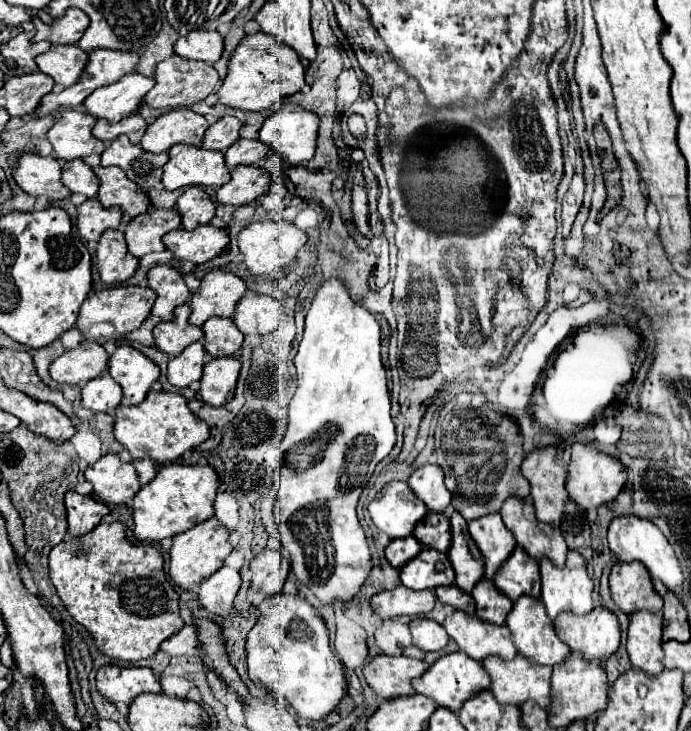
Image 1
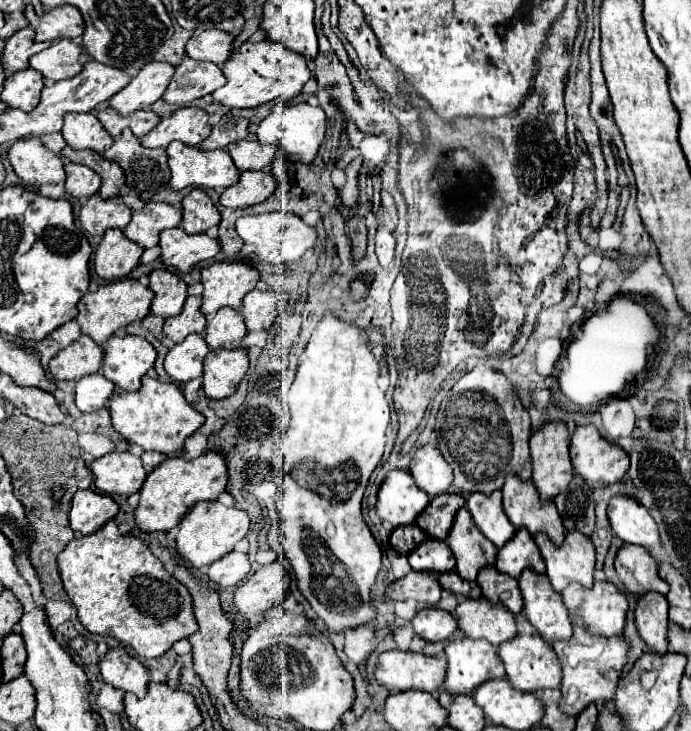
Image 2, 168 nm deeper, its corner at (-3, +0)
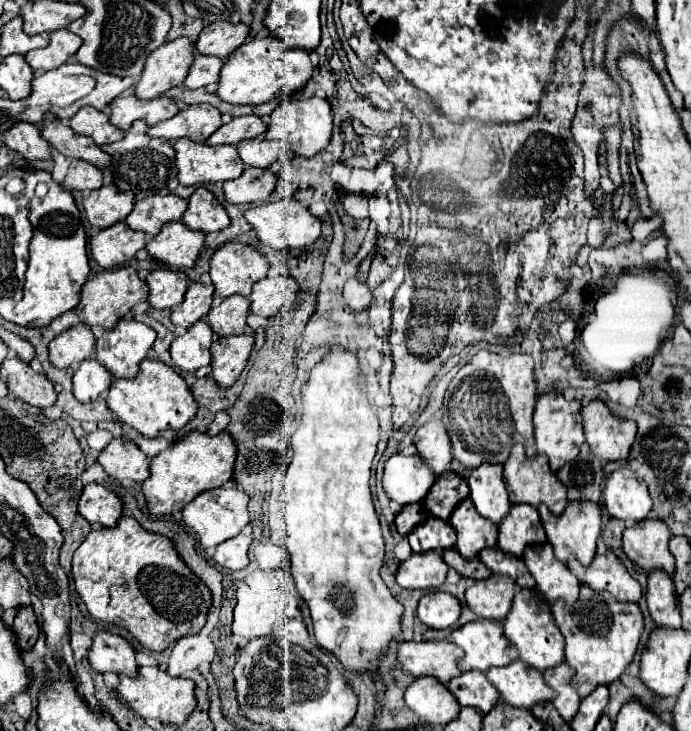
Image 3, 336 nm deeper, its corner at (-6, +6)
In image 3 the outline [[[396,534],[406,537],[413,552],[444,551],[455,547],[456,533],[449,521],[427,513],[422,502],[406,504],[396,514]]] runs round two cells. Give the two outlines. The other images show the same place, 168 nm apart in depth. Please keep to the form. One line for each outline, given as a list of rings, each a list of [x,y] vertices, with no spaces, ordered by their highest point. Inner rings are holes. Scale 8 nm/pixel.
[[[422,502],[406,504],[399,514],[396,514],[394,521],[396,534],[400,535],[401,538],[407,537],[407,534],[410,534],[411,530],[413,530],[415,526],[418,526],[420,522],[427,519],[428,516],[430,516],[430,514],[424,509]]]
[[[430,515],[407,534],[407,540],[413,552],[423,553],[429,550],[444,551],[455,547],[456,533],[449,521]]]

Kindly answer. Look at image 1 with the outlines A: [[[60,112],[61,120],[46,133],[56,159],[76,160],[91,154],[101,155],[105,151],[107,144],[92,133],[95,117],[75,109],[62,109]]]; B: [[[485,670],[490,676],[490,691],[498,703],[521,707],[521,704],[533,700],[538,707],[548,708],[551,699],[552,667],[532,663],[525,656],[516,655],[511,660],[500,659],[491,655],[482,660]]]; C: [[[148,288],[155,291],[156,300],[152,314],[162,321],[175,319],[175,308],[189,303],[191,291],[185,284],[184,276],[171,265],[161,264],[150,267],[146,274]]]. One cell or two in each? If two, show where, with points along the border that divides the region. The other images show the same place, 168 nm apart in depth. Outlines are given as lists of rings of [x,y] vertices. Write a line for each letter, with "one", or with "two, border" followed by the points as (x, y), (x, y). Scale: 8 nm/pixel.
A: one
B: one
C: one

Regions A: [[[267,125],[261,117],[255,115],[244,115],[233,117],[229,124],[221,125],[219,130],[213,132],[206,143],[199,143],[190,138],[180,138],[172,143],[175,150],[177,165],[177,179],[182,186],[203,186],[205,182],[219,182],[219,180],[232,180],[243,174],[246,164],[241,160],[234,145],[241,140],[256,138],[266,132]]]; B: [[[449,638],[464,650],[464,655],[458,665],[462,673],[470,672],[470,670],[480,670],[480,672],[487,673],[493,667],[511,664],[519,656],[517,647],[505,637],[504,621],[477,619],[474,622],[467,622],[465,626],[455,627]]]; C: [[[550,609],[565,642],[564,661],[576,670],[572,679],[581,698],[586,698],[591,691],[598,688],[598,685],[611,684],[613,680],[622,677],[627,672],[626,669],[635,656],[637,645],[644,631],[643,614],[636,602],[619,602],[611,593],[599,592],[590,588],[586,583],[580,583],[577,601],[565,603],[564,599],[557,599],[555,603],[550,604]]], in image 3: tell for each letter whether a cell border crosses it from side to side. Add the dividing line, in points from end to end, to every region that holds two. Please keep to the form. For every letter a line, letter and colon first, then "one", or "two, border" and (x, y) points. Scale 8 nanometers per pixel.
A: two, border (206, 143), (211, 145), (233, 145)
B: one
C: one

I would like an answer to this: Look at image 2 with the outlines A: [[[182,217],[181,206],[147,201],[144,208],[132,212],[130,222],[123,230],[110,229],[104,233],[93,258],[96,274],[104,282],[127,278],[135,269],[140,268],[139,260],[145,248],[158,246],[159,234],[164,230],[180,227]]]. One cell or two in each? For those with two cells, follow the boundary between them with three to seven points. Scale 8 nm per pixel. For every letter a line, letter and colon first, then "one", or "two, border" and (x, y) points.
A: two, border (123, 230), (122, 232), (127, 237), (144, 249)

